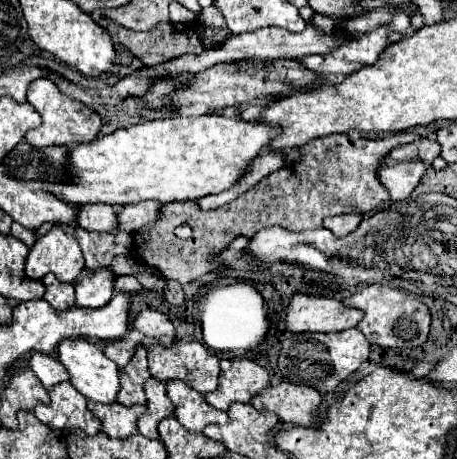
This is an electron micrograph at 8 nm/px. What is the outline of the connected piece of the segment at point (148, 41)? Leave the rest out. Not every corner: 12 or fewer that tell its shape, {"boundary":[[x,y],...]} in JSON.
{"boundary":[[99,19],[115,45],[145,65],[205,49],[195,23],[159,23],[145,33]]}

